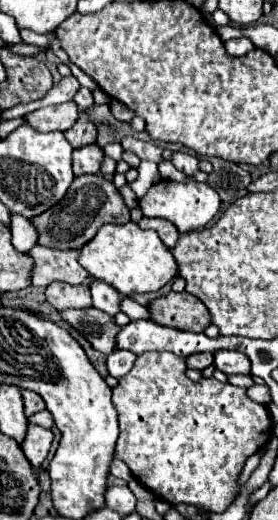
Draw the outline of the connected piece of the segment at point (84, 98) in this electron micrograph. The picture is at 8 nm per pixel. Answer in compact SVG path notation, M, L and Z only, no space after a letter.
M81 86L81 88L77 90L77 94L75 94L73 102L75 102L75 104L79 104L81 108L91 106L91 104L93 104L93 94L91 94L91 90L87 90L87 88L83 88L83 86Z

